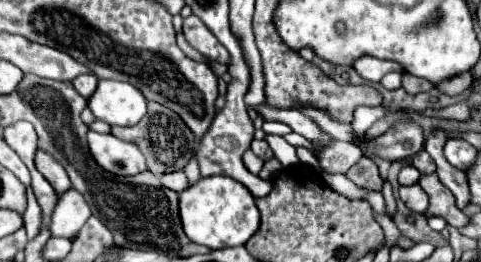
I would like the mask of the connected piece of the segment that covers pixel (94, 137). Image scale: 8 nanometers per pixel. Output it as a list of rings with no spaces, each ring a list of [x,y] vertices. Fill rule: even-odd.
[[[89,131],[87,139],[91,155],[105,171],[117,175],[137,175],[149,171],[147,161],[135,143],[127,143],[113,135],[101,135],[95,131]]]

